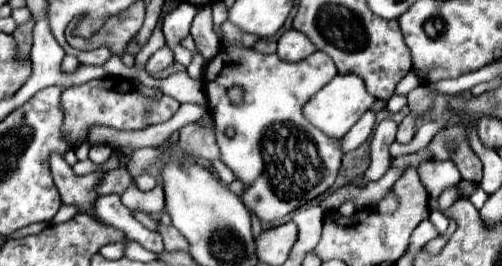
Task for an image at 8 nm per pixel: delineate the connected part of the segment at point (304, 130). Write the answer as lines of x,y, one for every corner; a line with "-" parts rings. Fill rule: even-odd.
227,47
219,51
217,57
213,57
213,61
209,61
205,67
203,83
205,83
207,101
209,101
209,111
217,125
217,145
221,149
221,159
229,169
233,169
237,179
245,183
245,193
241,199
247,205
247,209
255,211
263,223
277,221
287,213
295,211
297,207
323,195
337,177
341,157
343,157
339,149
339,141
325,137
325,133
309,125
301,113
301,107
305,105
305,101
309,101
309,95
313,97
313,93
317,93
335,75
337,75
337,69
333,65
333,59
319,51
299,63
287,63
287,61
281,61
277,55
261,55
253,49
-
231,87
243,89
241,103
233,103
229,99
227,93
-
225,129
233,129
235,135
227,137

